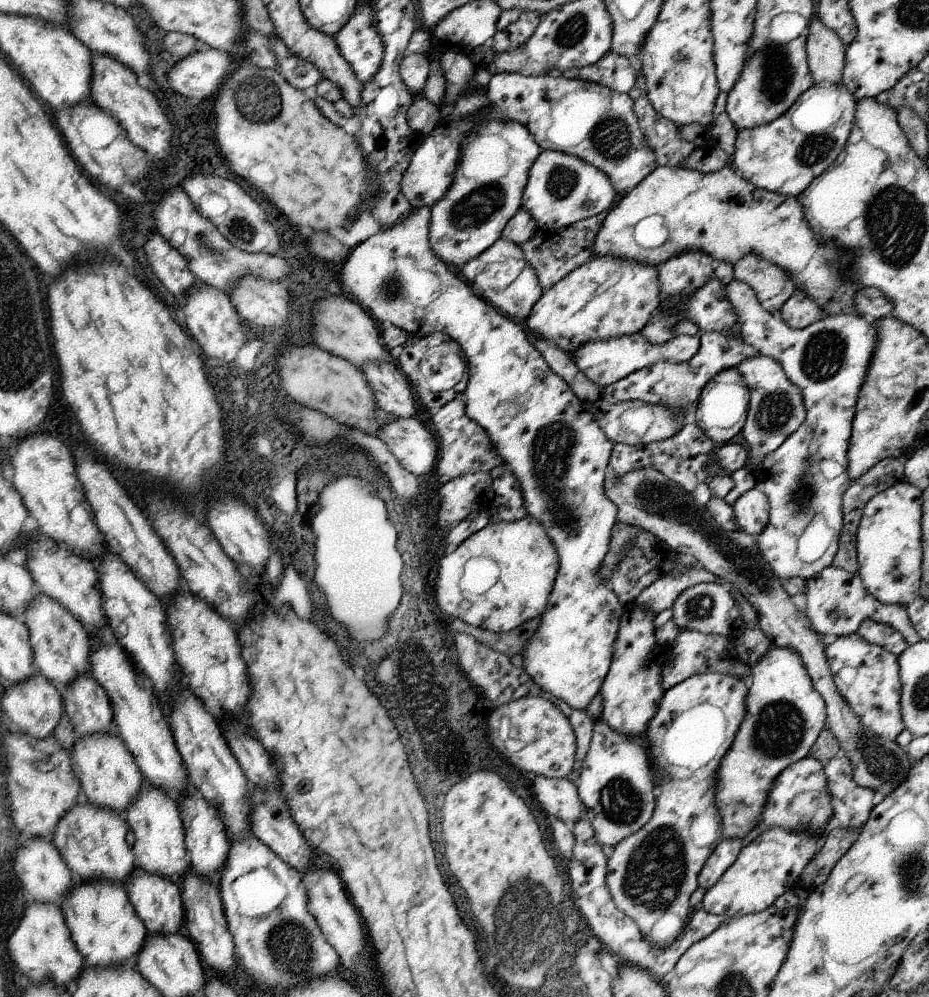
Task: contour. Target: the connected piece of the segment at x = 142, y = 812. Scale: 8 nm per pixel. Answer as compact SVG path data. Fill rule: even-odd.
M143 782L141 792L129 804L127 812L123 812L123 818L127 820L127 826L135 836L135 844L131 850L135 856L137 872L159 874L165 878L173 878L177 882L181 876L189 872L191 860L185 848L185 830L183 830L181 812L179 812L177 802L163 788L155 788Z

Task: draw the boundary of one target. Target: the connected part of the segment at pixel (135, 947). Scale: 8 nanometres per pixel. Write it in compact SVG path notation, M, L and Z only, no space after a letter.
M81 882L73 884L61 902L61 912L71 938L85 958L87 968L111 968L135 962L147 936L147 928L137 916L127 890L119 882Z

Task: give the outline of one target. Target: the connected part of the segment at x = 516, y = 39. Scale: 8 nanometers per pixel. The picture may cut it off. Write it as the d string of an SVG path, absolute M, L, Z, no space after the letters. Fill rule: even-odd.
M501 10L501 20L497 20L497 34L493 36L493 52L509 52L515 46L521 46L539 24L541 14L527 10Z

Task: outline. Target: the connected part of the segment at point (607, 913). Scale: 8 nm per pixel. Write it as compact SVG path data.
M579 818L573 826L573 836L575 836L575 846L571 850L571 858L569 858L569 866L567 866L567 882L571 882L571 894L575 900L575 906L579 906L581 914L585 916L591 934L599 940L601 946L605 946L605 950L609 954L613 954L615 958L619 958L619 964L627 964L627 966L639 966L647 972L651 972L653 976L659 976L659 980L665 980L669 976L669 970L675 966L675 962L681 958L683 952L687 952L693 944L697 944L699 940L705 940L711 932L715 932L727 918L725 916L713 916L709 912L695 910L693 916L689 918L689 924L685 928L685 932L681 932L681 936L669 944L667 948L653 948L649 940L645 940L645 936L641 936L641 930L637 928L637 922L631 920L629 916L625 916L615 904L613 898L609 894L609 886L607 886L607 860L601 852L601 846L597 842L597 834L593 832L593 826L589 820Z

